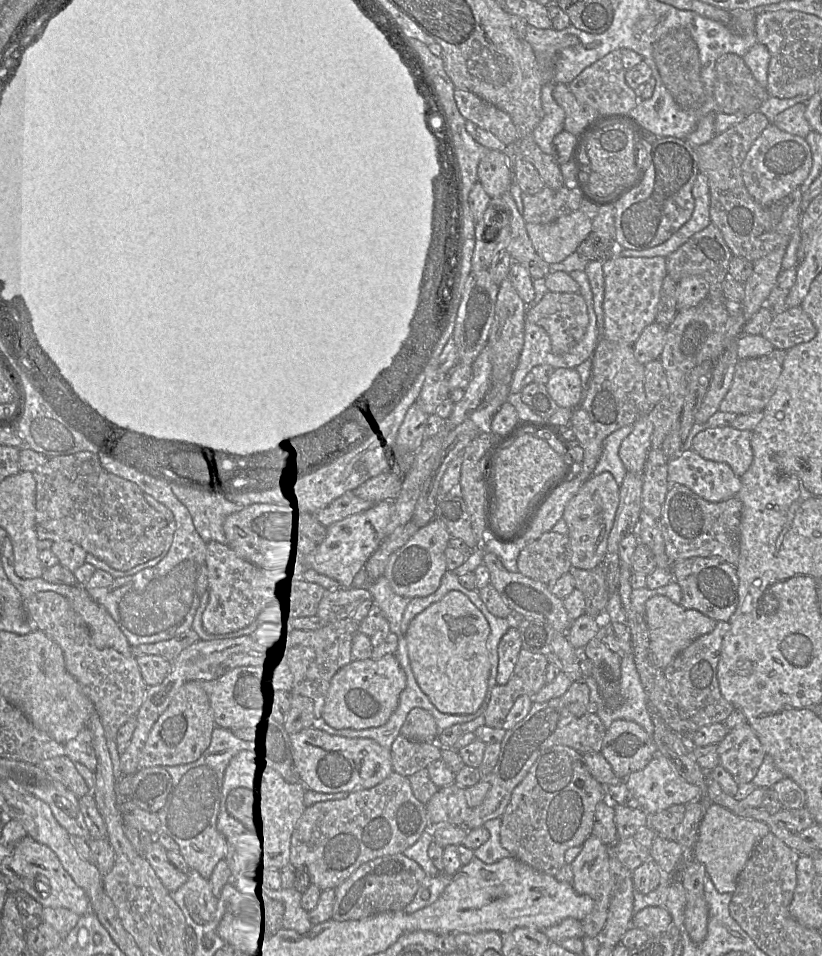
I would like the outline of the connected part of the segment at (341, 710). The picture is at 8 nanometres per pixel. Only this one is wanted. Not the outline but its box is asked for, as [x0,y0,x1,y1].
[322,654,406,729]

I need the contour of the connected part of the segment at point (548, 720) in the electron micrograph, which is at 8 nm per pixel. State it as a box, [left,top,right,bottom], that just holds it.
[464,698,606,830]

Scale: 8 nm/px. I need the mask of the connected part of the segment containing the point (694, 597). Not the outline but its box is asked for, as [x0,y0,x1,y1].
[673,557,739,621]

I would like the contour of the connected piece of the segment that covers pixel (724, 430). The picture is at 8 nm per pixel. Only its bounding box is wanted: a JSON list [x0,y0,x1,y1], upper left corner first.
[692,426,753,476]

